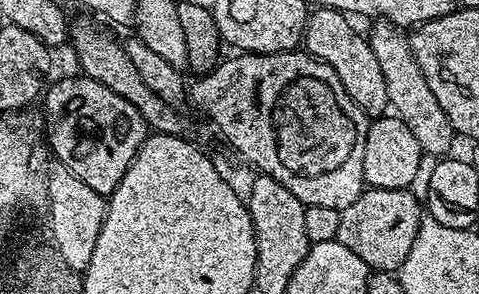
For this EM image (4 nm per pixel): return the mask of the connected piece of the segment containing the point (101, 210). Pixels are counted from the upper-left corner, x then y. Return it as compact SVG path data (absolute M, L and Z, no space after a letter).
M58 167L55 170L55 173L48 177L50 229L54 232L52 244L63 256L68 267L85 271L92 259L92 251L96 251L96 239L106 218L108 201L103 194L92 191L88 183L80 183L80 179L76 179L76 175L72 175L67 169Z

